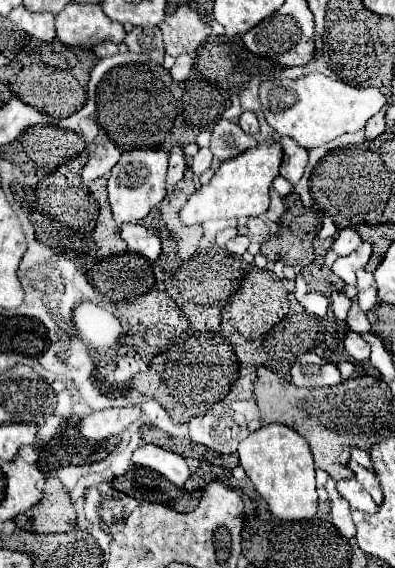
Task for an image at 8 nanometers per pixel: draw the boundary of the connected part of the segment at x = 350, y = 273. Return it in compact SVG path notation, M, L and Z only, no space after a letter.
M362 242L362 246L358 250L354 250L348 256L338 258L332 264L332 272L338 278L342 278L348 286L356 286L356 270L360 270L360 268L364 268L368 264L370 254L372 254L372 246L368 242Z

